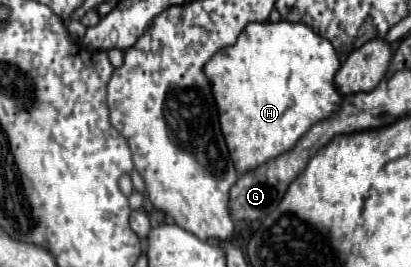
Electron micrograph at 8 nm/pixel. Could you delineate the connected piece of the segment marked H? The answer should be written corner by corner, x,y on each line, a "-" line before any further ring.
289,21
249,23
235,45
217,51
205,63
203,73
211,81
221,133
239,173
247,173
283,151
289,151
313,123
327,119
327,115
337,111
341,95
333,85
333,77
339,67
339,57
327,39
313,33
311,27
303,23

